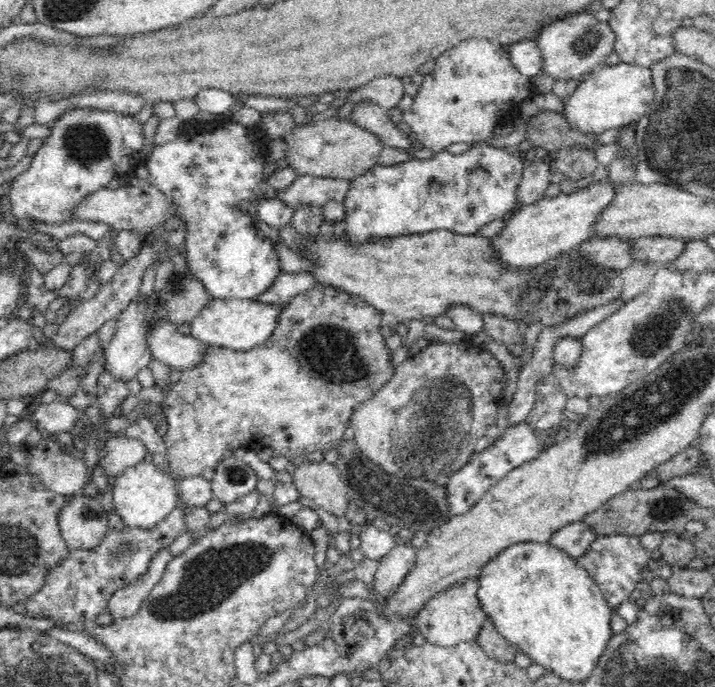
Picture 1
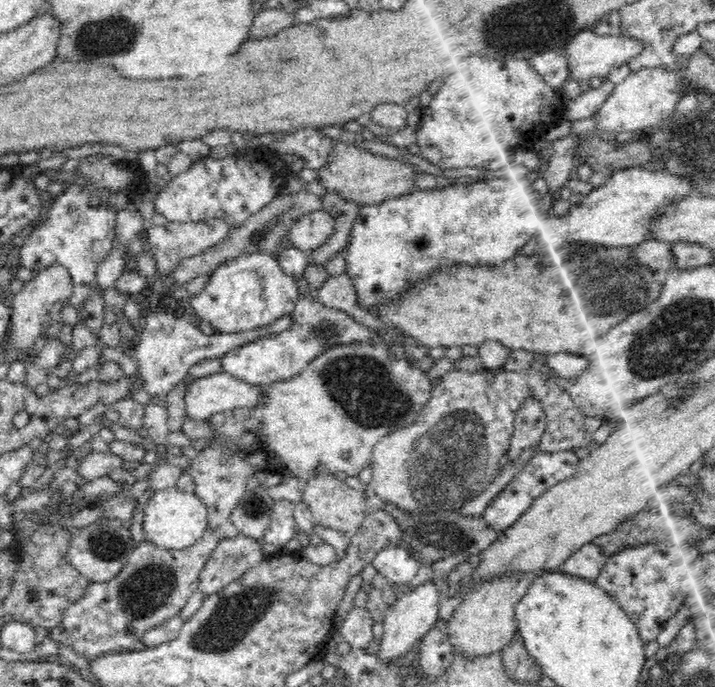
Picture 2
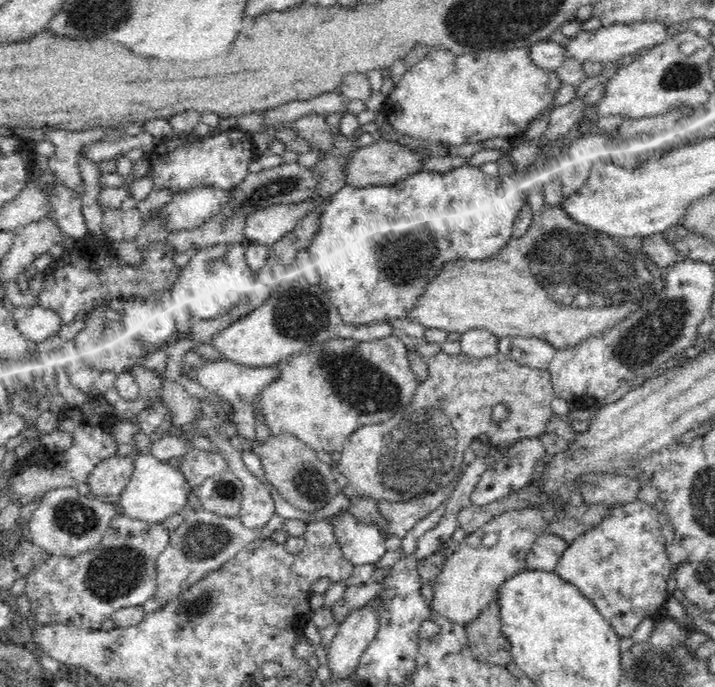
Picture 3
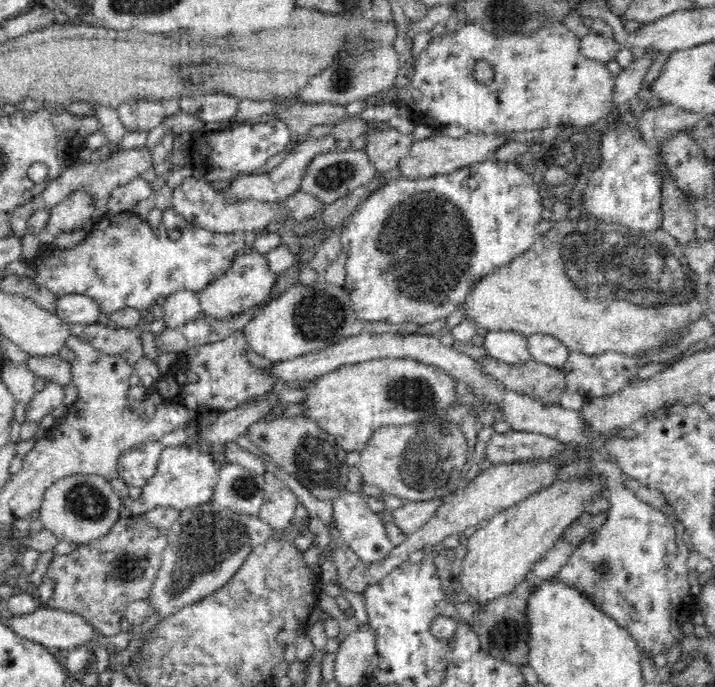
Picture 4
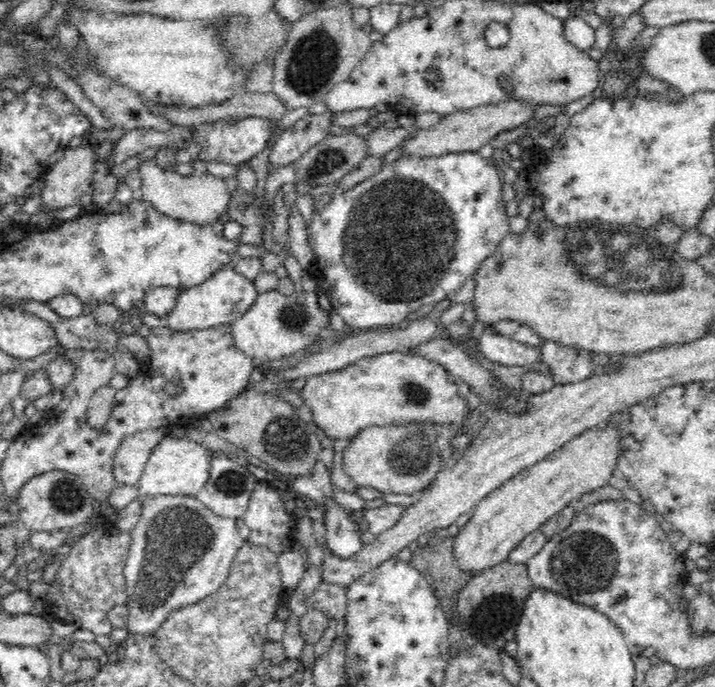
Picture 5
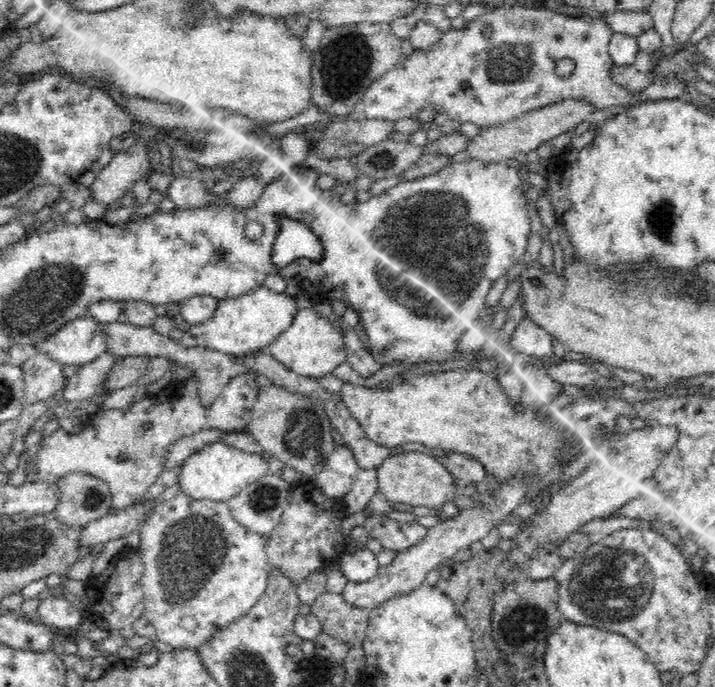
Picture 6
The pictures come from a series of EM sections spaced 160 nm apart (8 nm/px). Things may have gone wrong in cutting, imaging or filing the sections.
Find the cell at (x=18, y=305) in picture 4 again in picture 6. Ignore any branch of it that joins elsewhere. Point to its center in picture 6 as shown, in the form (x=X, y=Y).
(x=83, y=341)

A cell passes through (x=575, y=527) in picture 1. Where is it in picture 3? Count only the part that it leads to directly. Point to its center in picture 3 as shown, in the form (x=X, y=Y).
(x=548, y=550)

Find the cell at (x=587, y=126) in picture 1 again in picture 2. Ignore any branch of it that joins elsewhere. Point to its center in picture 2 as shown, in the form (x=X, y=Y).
(x=649, y=97)

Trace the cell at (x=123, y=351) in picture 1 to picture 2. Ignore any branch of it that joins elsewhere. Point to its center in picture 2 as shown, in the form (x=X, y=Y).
(x=170, y=346)

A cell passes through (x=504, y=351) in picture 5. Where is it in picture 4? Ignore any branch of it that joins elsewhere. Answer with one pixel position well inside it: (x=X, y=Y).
(x=513, y=349)

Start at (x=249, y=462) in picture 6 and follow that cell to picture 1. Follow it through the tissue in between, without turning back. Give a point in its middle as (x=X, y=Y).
(x=144, y=495)

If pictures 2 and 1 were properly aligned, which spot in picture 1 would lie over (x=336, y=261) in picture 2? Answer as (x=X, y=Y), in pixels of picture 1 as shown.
(x=325, y=233)

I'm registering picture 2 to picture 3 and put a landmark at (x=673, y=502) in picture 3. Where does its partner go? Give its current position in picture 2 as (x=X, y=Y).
(x=702, y=508)

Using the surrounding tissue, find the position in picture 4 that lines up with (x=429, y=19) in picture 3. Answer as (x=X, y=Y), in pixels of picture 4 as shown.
(x=457, y=11)

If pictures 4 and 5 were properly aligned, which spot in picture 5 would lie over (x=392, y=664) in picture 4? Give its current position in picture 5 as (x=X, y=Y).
(x=373, y=654)

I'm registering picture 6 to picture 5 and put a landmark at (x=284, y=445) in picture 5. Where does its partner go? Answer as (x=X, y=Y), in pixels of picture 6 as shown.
(x=311, y=455)

